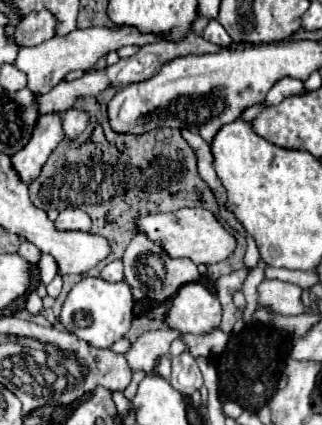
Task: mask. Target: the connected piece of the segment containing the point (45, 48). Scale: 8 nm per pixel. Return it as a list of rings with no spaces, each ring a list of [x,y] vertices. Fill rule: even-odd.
[[[96,27],[76,29],[72,35],[66,35],[64,39],[54,37],[50,41],[44,41],[44,43],[36,45],[36,47],[20,47],[16,67],[22,73],[26,73],[28,87],[34,93],[44,95],[52,87],[56,87],[68,75],[68,71],[74,71],[74,69],[88,71],[108,51],[116,51],[124,45],[146,45],[150,41],[156,43],[158,39],[160,37],[156,37],[156,35],[136,35],[136,31],[132,31],[132,27],[124,27],[124,31],[116,31],[116,27],[112,27],[112,29],[104,29],[104,27],[102,29],[96,29]]]

